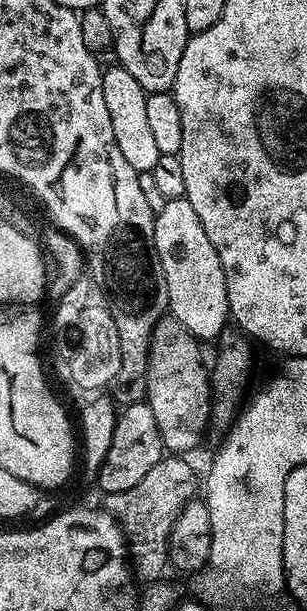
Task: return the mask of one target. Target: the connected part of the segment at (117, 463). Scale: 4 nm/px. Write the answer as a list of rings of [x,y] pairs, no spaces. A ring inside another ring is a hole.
[[[147,398],[129,399],[122,406],[118,408],[112,448],[109,449],[97,476],[97,483],[100,483],[103,491],[129,489],[169,451],[169,441],[161,433],[161,425],[157,422],[153,405],[149,405]]]

